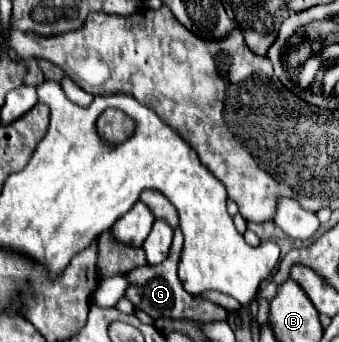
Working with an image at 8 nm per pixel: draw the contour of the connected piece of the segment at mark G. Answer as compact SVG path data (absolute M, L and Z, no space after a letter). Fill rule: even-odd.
M175 229L173 235L173 245L171 245L171 253L169 257L161 263L161 265L143 265L143 267L135 267L133 271L129 271L129 283L135 289L127 289L127 299L135 303L137 309L143 309L145 313L149 313L151 317L159 319L159 317L167 317L167 319L189 319L189 321L227 321L227 311L207 299L195 297L191 293L187 293L183 289L183 285L179 283L177 277L177 263L179 263L179 251L183 245L183 235L179 229Z

